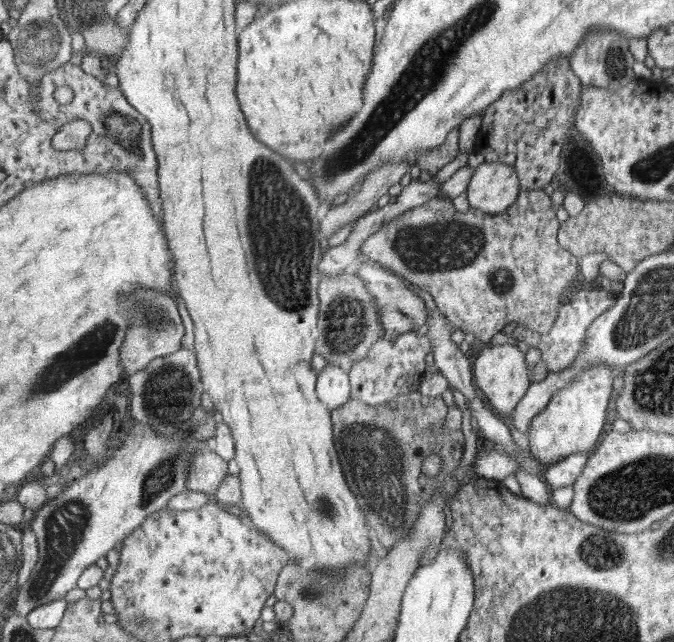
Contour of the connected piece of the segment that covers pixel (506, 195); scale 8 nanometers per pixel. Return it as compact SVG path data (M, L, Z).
M484 162L475 168L467 190L470 207L498 215L511 208L522 192L517 167L501 162Z

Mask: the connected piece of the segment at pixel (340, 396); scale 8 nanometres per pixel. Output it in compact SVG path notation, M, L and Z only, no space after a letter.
M327 363L318 374L316 392L331 411L345 406L352 400L350 374L340 365Z

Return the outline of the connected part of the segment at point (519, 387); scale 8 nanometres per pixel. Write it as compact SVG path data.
M503 345L485 346L474 361L475 385L480 389L485 397L488 406L493 408L498 415L510 415L523 401L526 393L531 387L529 380L529 368L525 364L525 349L523 345Z

